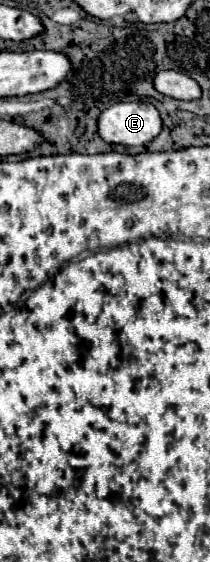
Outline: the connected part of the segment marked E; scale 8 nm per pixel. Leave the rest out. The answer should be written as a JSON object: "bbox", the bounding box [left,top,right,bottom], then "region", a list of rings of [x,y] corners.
{"bbox":[98,103,162,145],"region":[[[114,103],[102,111],[98,133],[106,143],[146,145],[162,131],[162,119],[152,103]]]}

